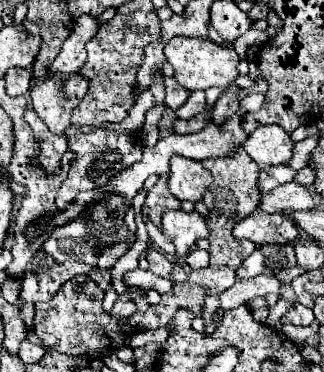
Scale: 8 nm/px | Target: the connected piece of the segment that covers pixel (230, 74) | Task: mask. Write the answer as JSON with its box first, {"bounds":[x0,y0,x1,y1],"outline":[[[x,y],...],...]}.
{"bounds":[165,36,239,92],"outline":[[[177,36],[173,38],[167,48],[165,48],[165,56],[169,60],[169,64],[175,68],[175,80],[187,88],[189,92],[195,90],[207,90],[211,86],[219,86],[219,88],[227,88],[229,84],[235,82],[235,78],[239,76],[237,64],[239,64],[239,56],[233,48],[229,46],[219,46],[215,42],[211,42],[209,38],[189,38],[189,36]]]}

